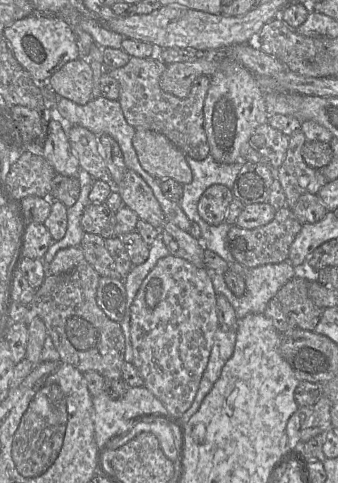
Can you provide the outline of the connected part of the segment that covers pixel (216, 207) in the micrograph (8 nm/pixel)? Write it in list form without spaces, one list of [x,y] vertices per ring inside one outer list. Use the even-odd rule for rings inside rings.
[[[222,184],[208,187],[198,202],[198,213],[210,225],[225,222],[229,204],[233,199],[231,189]]]

